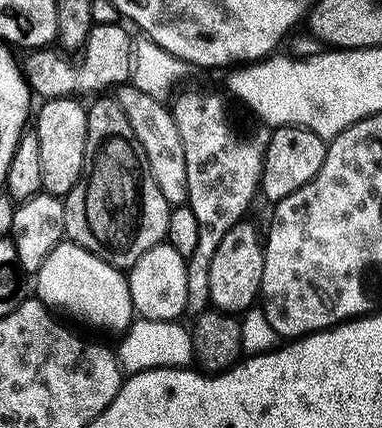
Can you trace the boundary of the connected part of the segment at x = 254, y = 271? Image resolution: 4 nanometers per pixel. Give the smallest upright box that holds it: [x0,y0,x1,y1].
[209,220,265,316]

